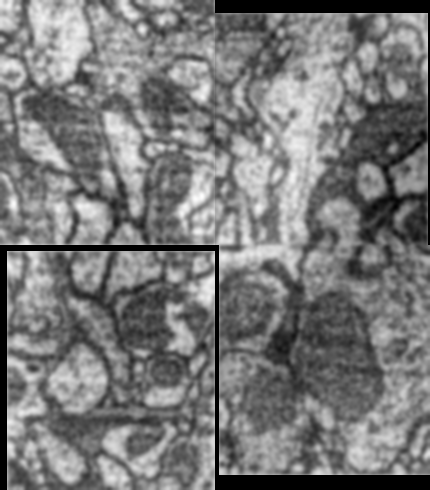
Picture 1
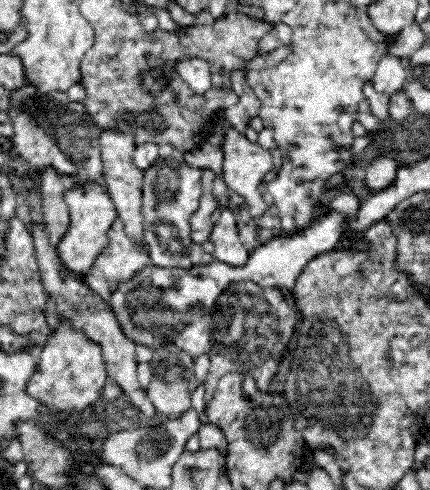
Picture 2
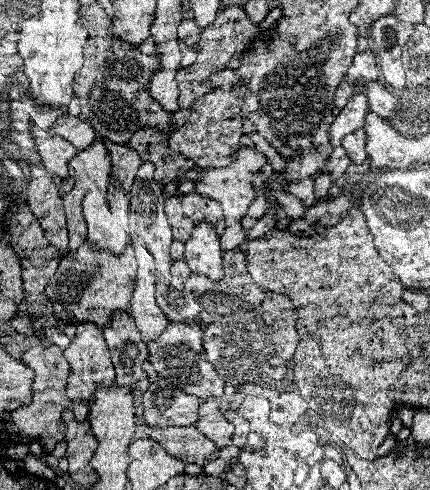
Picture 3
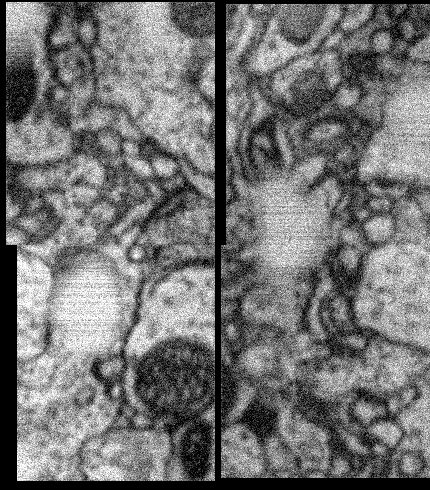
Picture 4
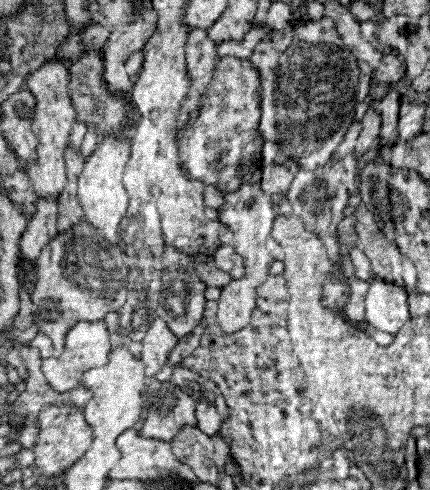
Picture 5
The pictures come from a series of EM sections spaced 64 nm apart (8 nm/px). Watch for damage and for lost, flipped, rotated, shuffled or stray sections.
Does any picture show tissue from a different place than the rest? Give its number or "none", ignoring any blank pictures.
4

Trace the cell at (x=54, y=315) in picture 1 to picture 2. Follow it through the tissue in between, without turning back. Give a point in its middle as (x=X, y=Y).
(x=21, y=303)

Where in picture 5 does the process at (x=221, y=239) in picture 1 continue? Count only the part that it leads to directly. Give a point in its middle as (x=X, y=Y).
(x=238, y=300)

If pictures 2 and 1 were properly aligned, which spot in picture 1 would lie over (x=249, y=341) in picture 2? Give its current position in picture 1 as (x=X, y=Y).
(x=246, y=323)

